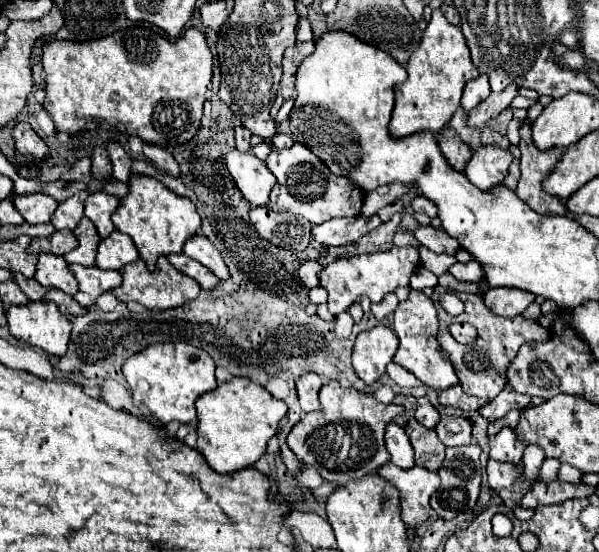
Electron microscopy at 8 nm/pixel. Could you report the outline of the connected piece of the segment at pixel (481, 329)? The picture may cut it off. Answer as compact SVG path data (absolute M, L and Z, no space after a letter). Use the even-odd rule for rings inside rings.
M459 293L459 297L465 303L465 313L461 313L457 317L447 315L439 307L439 303L435 303L437 317L439 317L439 333L437 333L439 345L449 355L463 391L469 393L469 395L475 395L475 397L493 399L495 395L499 395L505 389L507 379L505 379L503 373L505 373L507 365L513 361L513 357L517 355L519 347L523 343L527 343L527 341L545 341L549 337L549 329L543 329L533 319L527 321L523 315L507 319L507 317L497 317L495 313L489 313L489 309L485 307L481 295ZM451 323L469 323L469 325L473 325L477 329L477 339L473 341L473 345L461 345L461 343L457 343L453 339L453 335L449 333L449 325Z

